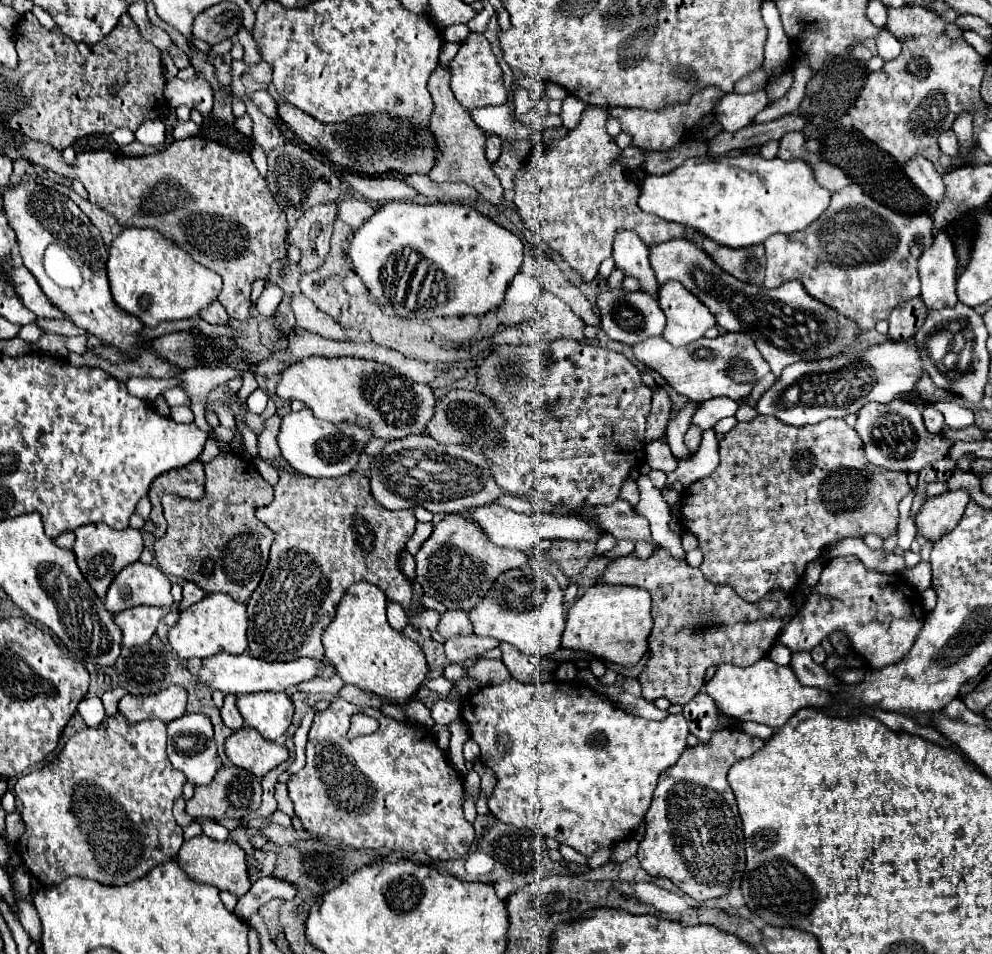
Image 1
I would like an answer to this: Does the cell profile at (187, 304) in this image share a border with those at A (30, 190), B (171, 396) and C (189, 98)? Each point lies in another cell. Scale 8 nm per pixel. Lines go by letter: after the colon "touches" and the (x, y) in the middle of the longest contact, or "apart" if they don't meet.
A: touches (112, 295)
B: apart
C: apart

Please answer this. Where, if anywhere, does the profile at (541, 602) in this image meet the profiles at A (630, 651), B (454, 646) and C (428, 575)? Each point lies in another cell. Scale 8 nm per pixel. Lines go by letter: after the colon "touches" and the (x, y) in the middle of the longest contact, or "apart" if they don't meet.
A: touches (564, 627)
B: touches (487, 636)
C: touches (493, 582)

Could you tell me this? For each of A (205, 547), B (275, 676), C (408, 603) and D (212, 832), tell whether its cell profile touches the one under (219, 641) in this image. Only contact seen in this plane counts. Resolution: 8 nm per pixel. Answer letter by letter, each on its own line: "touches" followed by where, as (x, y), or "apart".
A: touches (227, 595)
B: touches (226, 652)
C: touches (246, 627)
D: apart

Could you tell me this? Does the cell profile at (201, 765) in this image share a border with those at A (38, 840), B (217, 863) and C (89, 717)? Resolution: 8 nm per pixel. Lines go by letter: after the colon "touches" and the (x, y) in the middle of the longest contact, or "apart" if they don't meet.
A: touches (169, 758)
B: apart
C: apart

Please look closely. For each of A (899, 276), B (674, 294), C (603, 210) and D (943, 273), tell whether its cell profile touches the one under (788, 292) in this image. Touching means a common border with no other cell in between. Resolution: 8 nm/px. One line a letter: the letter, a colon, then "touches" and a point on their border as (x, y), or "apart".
A: touches (815, 299)
B: touches (693, 295)
C: touches (667, 240)
D: apart

